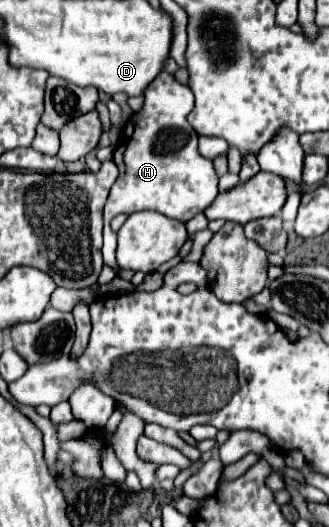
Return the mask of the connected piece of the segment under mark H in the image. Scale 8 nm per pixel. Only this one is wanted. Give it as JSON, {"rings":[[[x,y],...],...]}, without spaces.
{"rings":[[[161,72],[155,80],[165,80],[165,84],[163,82],[151,82],[147,86],[143,108],[139,112],[135,112],[131,116],[131,120],[125,124],[121,140],[117,142],[115,152],[113,152],[113,162],[119,168],[119,176],[117,176],[115,184],[111,186],[111,192],[109,192],[107,204],[105,204],[105,214],[103,214],[103,260],[109,268],[115,270],[115,274],[121,272],[115,258],[117,233],[111,230],[109,222],[117,214],[133,214],[133,212],[139,212],[139,210],[155,210],[155,212],[161,212],[169,218],[187,222],[197,212],[203,212],[205,208],[209,208],[213,204],[215,196],[219,194],[219,190],[217,190],[219,178],[215,174],[213,162],[199,154],[199,150],[197,150],[197,138],[199,136],[195,134],[195,130],[187,122],[187,114],[193,108],[193,94],[191,94],[189,86],[177,82],[167,72]]]}

